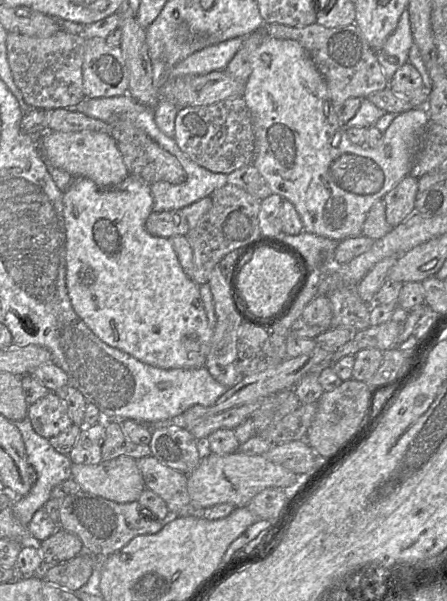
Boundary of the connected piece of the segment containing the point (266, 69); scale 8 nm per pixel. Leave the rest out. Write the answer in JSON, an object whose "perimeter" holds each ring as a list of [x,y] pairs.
{"perimeter":[[[268,36],[252,53],[251,67],[242,98],[251,113],[255,134],[252,164],[273,193],[295,206],[304,231],[336,241],[362,235],[363,224],[372,206],[410,174],[422,133],[431,122],[427,106],[397,114],[383,133],[379,146],[372,149],[366,146],[366,141],[362,146],[350,141],[335,114],[323,76],[299,42]]]}

